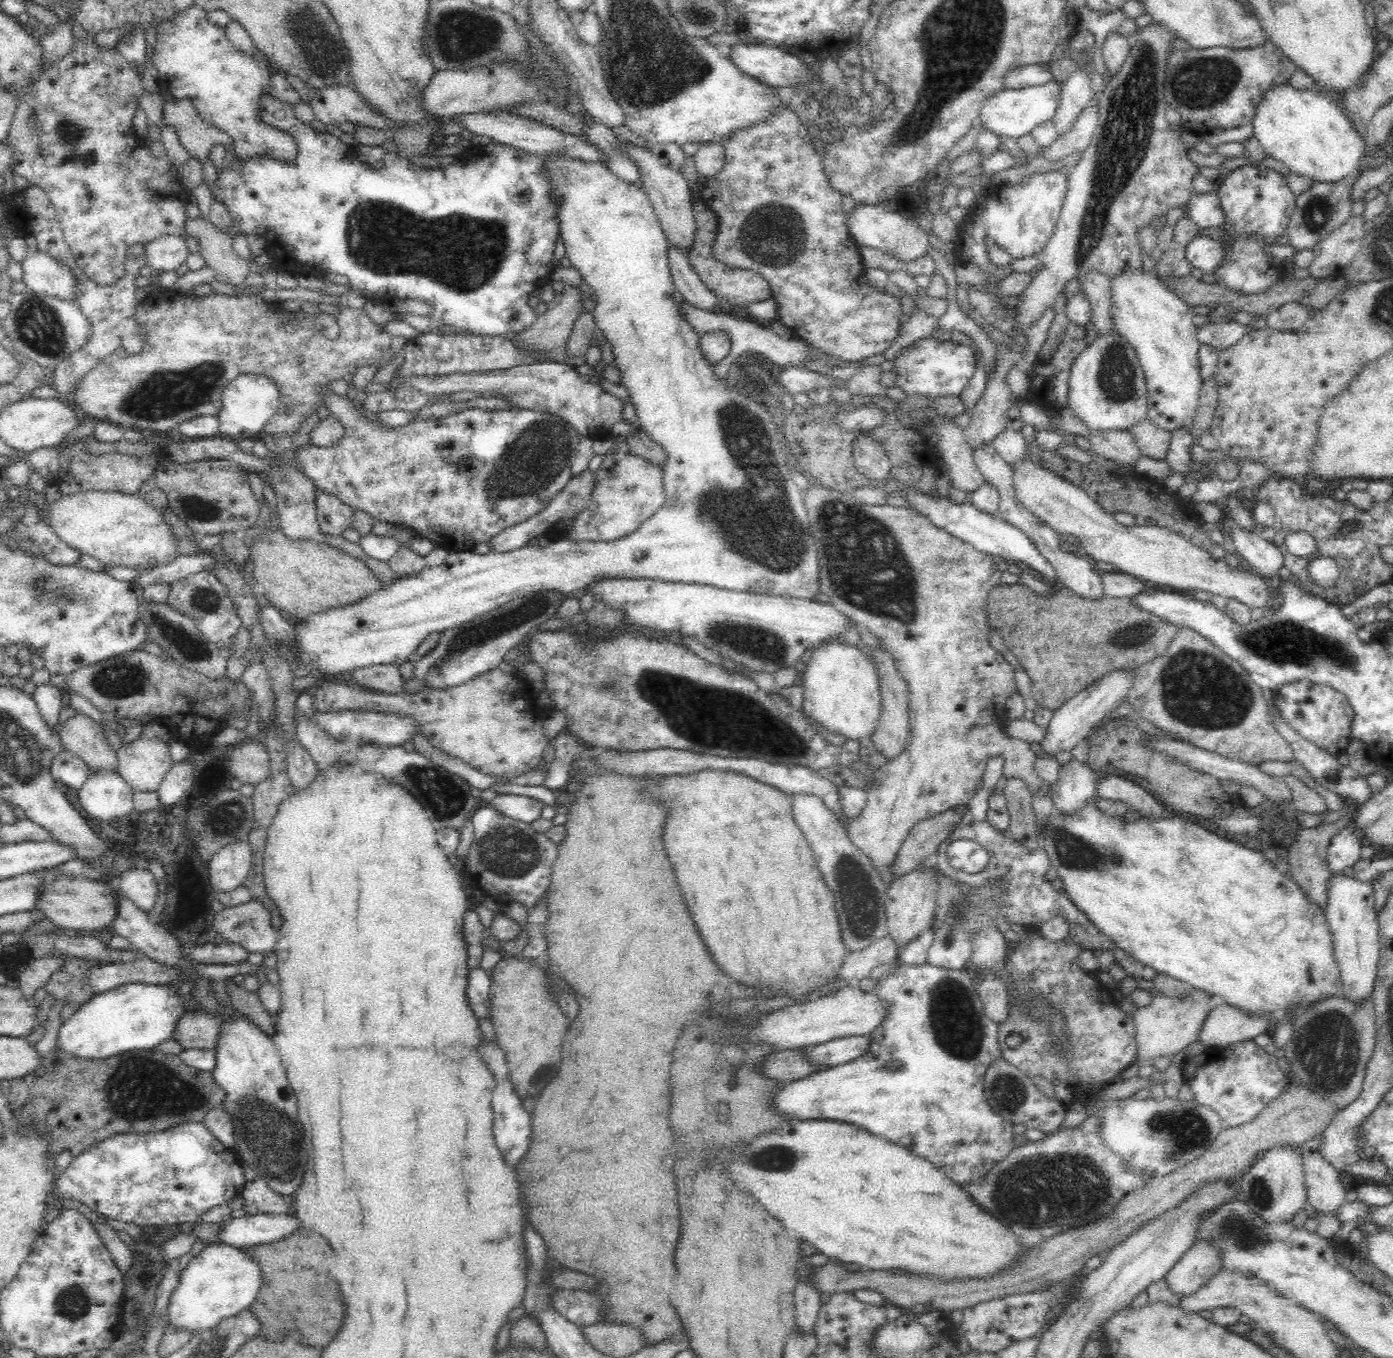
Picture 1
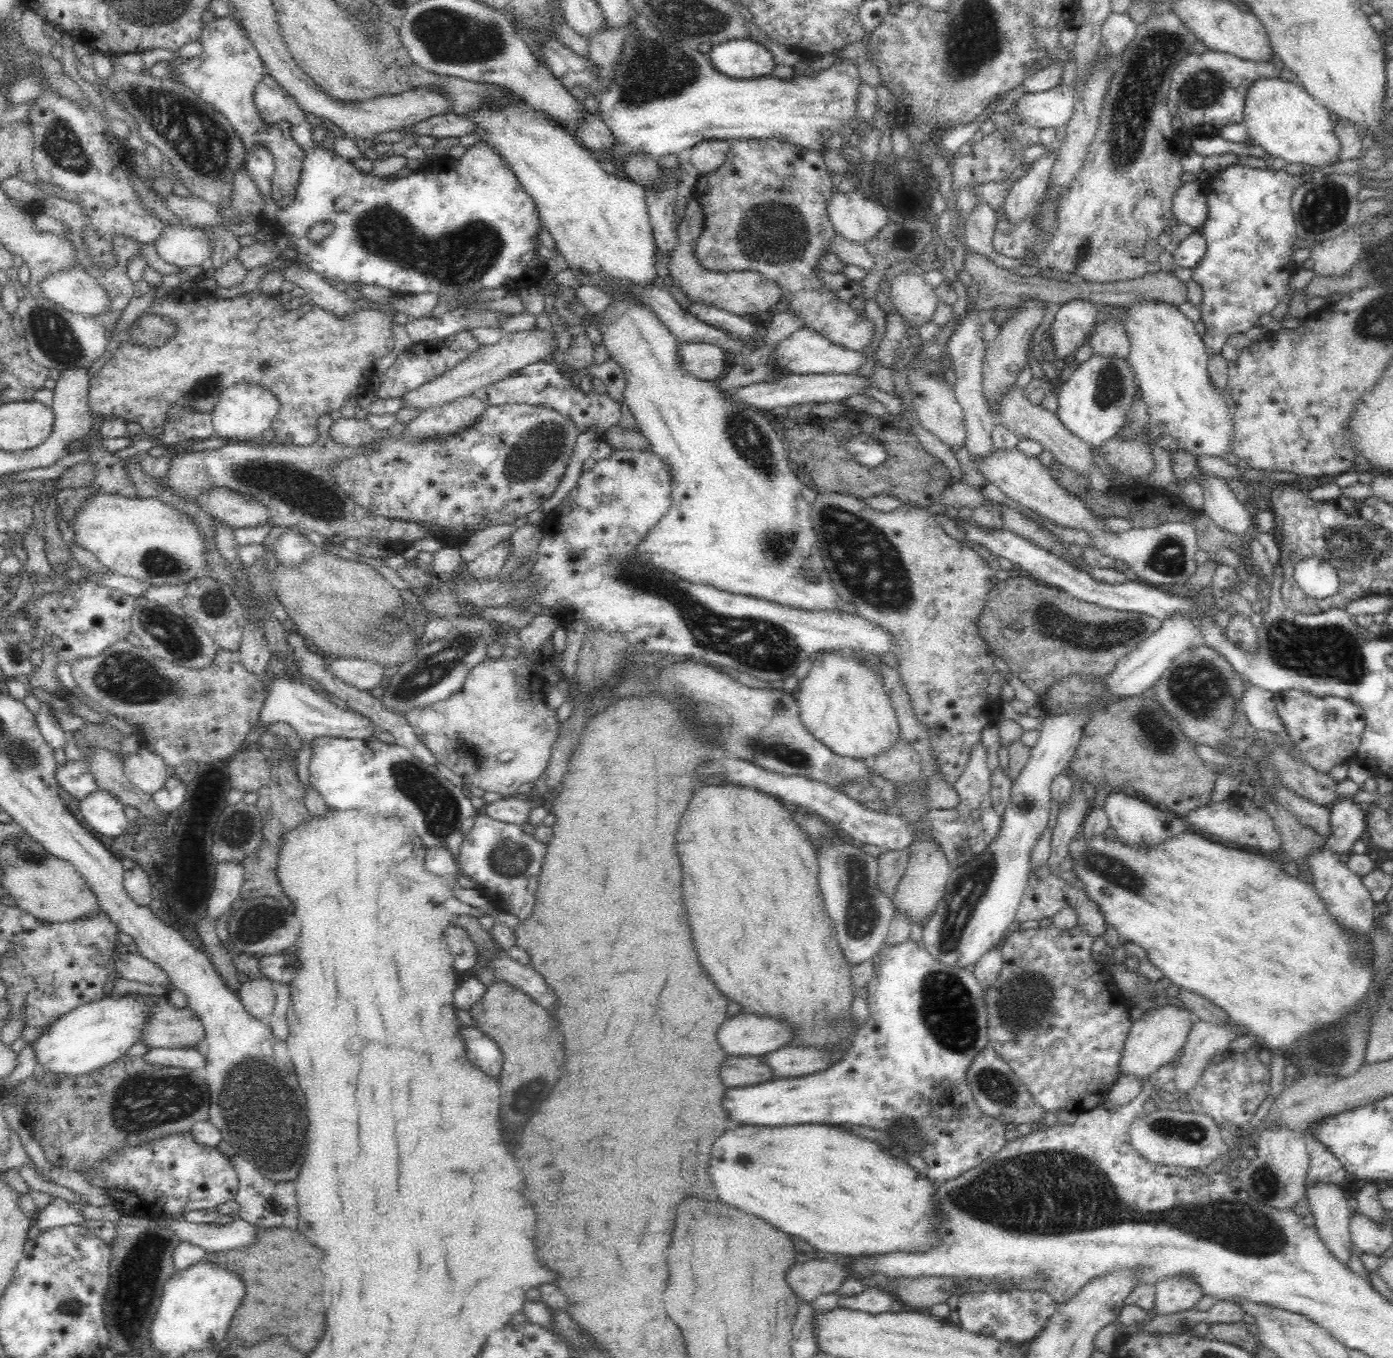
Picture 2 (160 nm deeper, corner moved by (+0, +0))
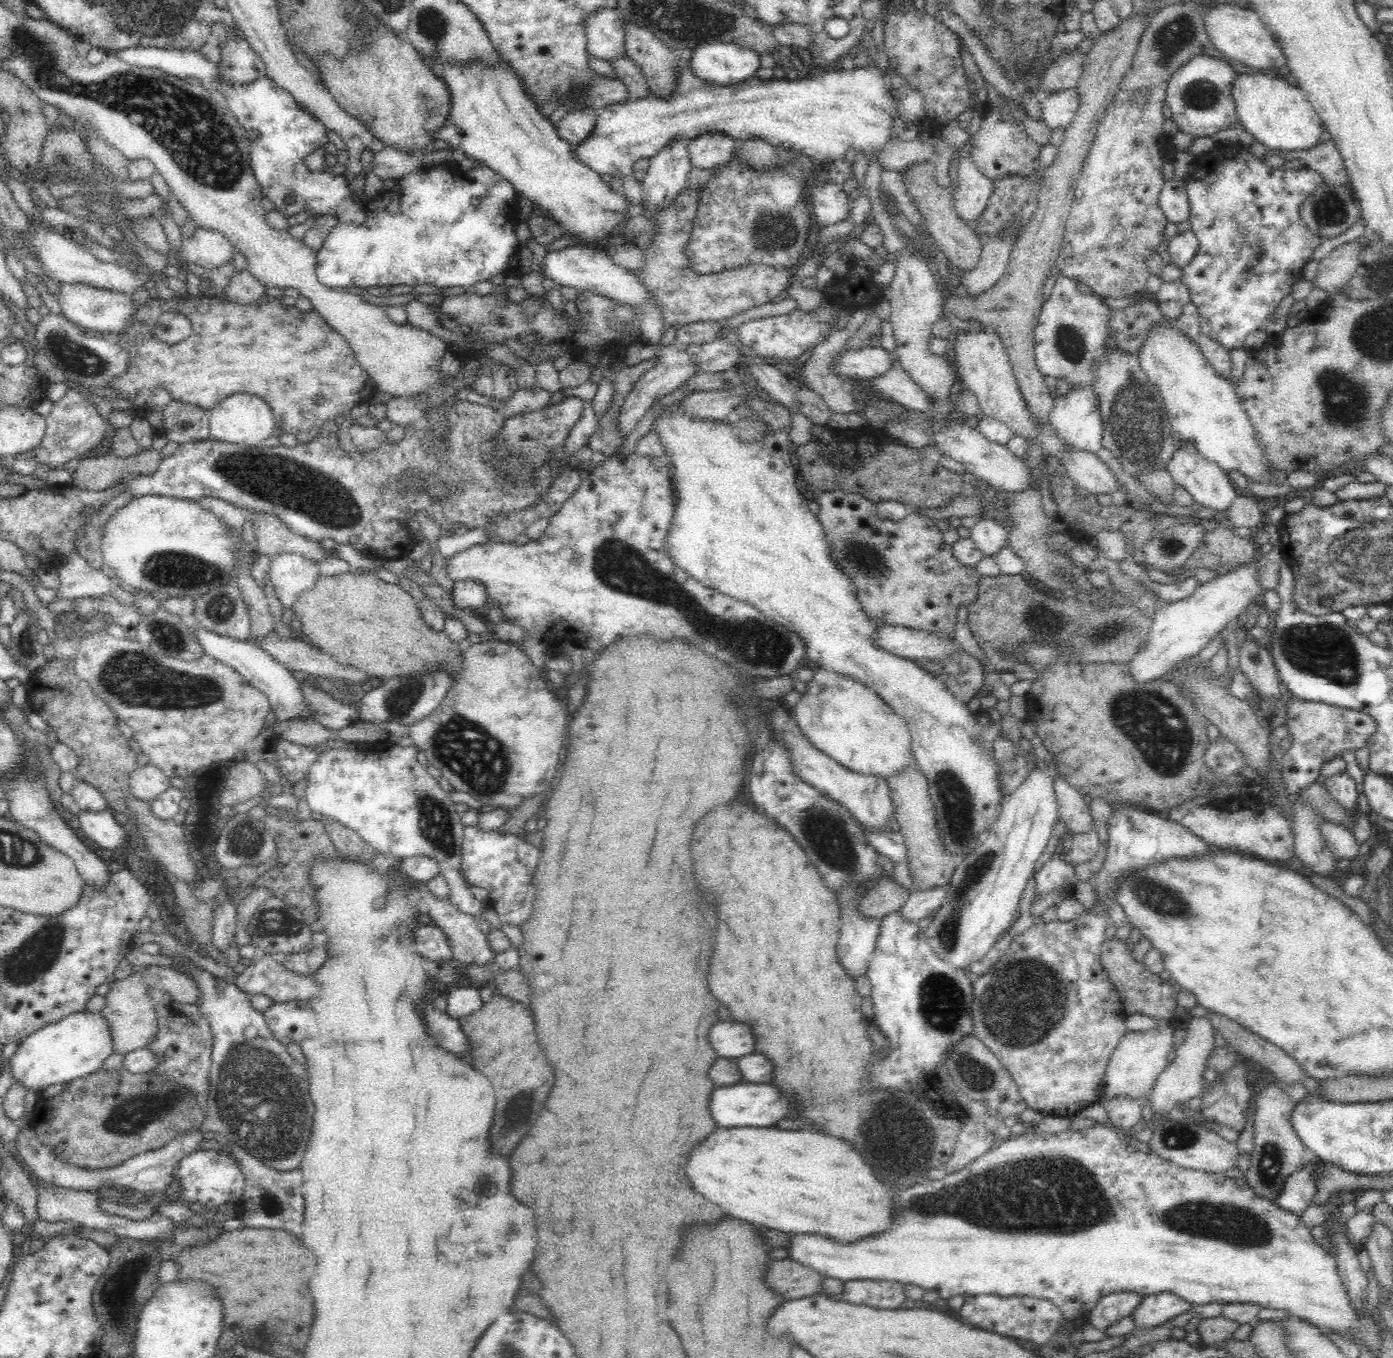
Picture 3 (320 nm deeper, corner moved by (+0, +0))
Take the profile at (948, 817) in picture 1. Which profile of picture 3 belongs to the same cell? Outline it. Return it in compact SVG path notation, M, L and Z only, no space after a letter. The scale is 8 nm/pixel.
M882 876L872 887L866 889L864 896L856 900L856 911L864 917L881 919L886 914L899 910L910 893L898 885L894 878Z

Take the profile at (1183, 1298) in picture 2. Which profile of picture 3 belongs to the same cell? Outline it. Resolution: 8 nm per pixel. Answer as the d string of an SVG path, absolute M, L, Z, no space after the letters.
M1161 1292L1143 1296L1129 1318L1132 1318L1136 1328L1154 1327L1182 1315L1190 1306L1192 1303L1170 1292Z

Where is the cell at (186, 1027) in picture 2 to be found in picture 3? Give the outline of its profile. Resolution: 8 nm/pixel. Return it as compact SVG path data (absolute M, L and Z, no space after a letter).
M140 967L124 979L114 979L105 995L105 1006L100 1010L106 1019L112 1035L112 1054L125 1055L133 1050L142 1048L154 1040L156 1036L156 1011L152 1007L152 999L146 993L147 984L144 982L145 967Z

